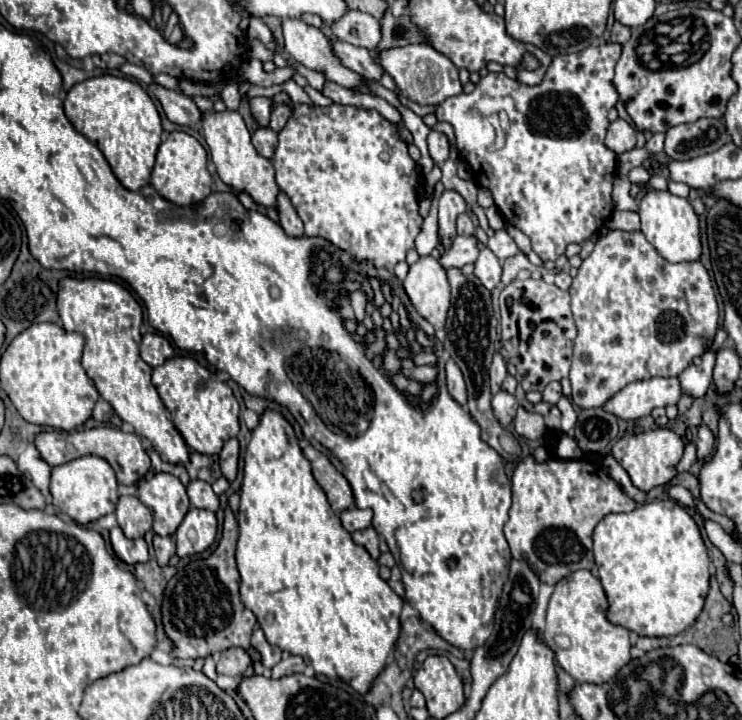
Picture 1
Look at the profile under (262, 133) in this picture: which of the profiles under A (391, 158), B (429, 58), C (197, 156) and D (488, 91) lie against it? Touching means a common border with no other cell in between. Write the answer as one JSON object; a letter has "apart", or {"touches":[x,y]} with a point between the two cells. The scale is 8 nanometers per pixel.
{"A":{"touches":[274,147]},"B":"apart","C":"apart","D":"apart"}

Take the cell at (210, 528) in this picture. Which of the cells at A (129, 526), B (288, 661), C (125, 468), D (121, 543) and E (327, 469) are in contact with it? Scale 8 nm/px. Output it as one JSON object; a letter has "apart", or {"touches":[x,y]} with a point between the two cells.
{"A":"apart","B":"apart","C":"apart","D":"apart","E":"apart"}

